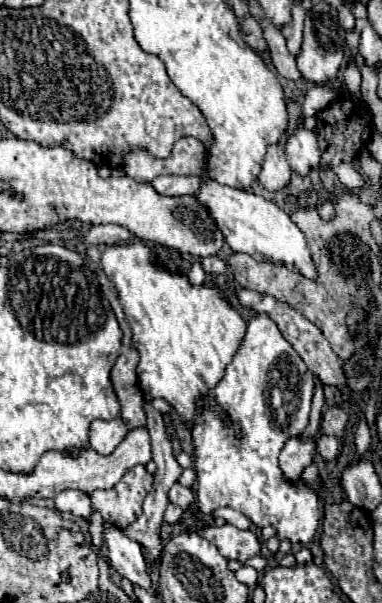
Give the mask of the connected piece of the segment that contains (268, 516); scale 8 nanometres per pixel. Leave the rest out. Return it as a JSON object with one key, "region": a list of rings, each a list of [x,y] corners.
{"region":[[[254,314],[248,320],[248,330],[244,336],[244,342],[240,350],[236,352],[234,360],[228,364],[224,378],[212,392],[218,400],[218,404],[228,412],[230,418],[238,420],[242,428],[242,438],[234,438],[234,432],[230,424],[224,424],[220,418],[216,418],[212,412],[204,410],[200,416],[198,426],[192,430],[192,442],[196,450],[196,474],[198,474],[198,490],[194,504],[184,510],[182,518],[176,522],[186,522],[186,514],[212,514],[218,508],[230,506],[234,510],[244,512],[256,526],[264,528],[268,524],[276,526],[276,534],[280,540],[288,538],[292,544],[310,544],[314,540],[314,534],[320,524],[320,498],[314,490],[304,486],[302,482],[288,482],[282,476],[282,470],[278,466],[278,454],[282,446],[296,434],[300,434],[308,424],[310,414],[310,402],[314,394],[314,380],[312,372],[306,368],[302,358],[296,354],[296,350],[284,340],[278,326],[266,316],[266,314]]]}

